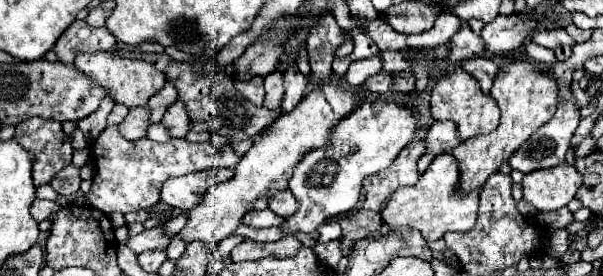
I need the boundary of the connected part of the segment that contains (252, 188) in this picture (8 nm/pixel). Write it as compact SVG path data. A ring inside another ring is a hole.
M333 77L331 83L315 85L313 91L291 111L281 113L277 121L267 127L265 135L257 137L253 147L243 155L239 165L235 167L235 177L227 183L219 183L211 187L203 203L189 211L189 221L183 227L183 241L205 243L209 253L215 253L219 243L235 233L239 221L249 209L267 207L267 199L275 195L279 189L287 189L287 179L291 179L291 171L303 159L303 155L315 147L325 147L331 127L339 123L347 113L351 113L361 99L361 91L351 93L351 87L341 79Z

